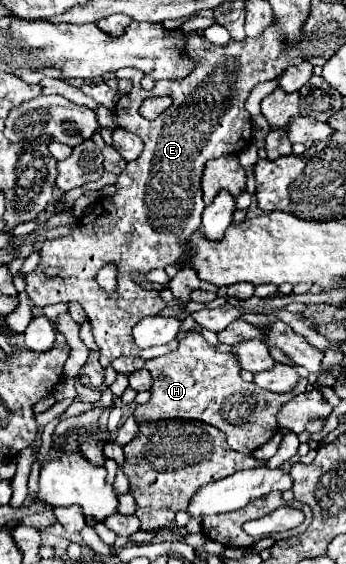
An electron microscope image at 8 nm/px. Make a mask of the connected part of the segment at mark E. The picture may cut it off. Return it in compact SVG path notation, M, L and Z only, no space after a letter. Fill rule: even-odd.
M275 27L265 29L257 39L231 39L227 45L213 45L203 35L191 35L187 41L185 49L197 57L197 67L183 81L157 81L151 91L145 91L139 83L143 79L139 69L117 71L117 77L133 81L133 89L117 101L113 109L115 119L119 127L141 137L145 149L135 161L127 163L115 183L117 191L109 197L101 197L91 209L91 215L81 217L79 231L43 243L37 273L25 277L25 293L39 309L59 301L81 303L93 327L93 337L101 351L99 363L103 367L109 367L113 359L121 356L149 360L177 349L177 339L150 347L146 352L133 343L133 325L147 315L159 315L167 307L159 291L143 289L133 281L133 275L145 275L157 267L189 261L187 241L201 229L201 213L205 209L201 197L205 161L239 153L251 143L251 115L243 107L247 95L257 83L269 81L289 65L303 61L297 45L291 49L283 47L283 37ZM151 95L169 95L173 99L173 105L153 121L139 115L141 103ZM107 263L119 269L117 295L97 295L95 275ZM45 267L61 267L63 271L55 279L47 279L41 273Z

